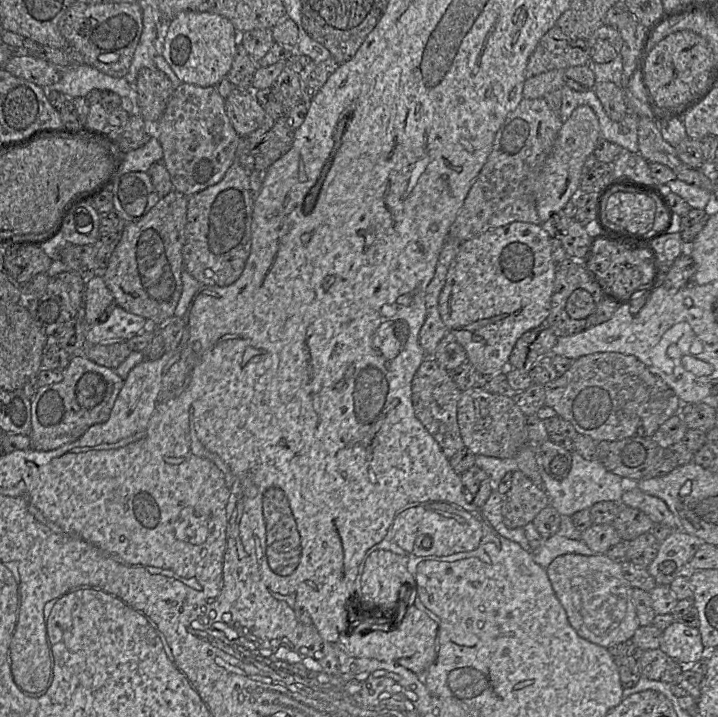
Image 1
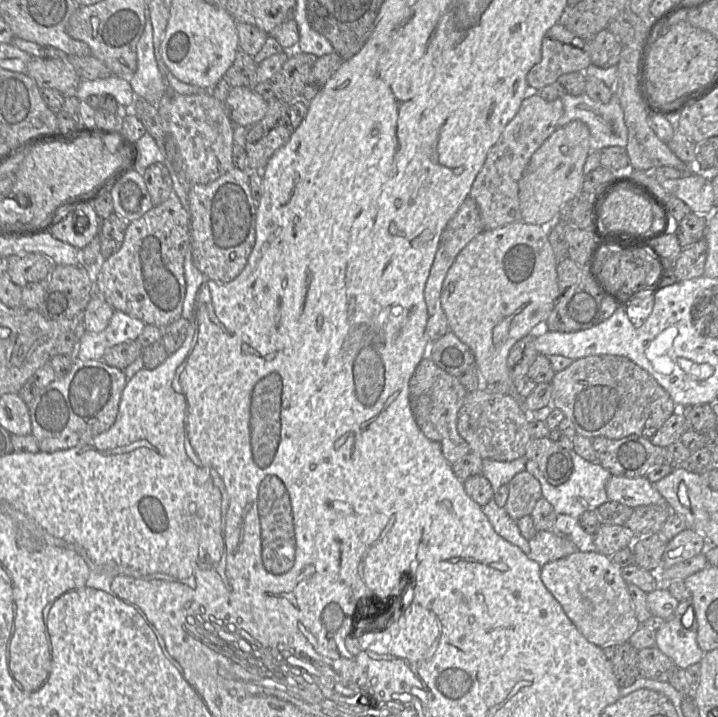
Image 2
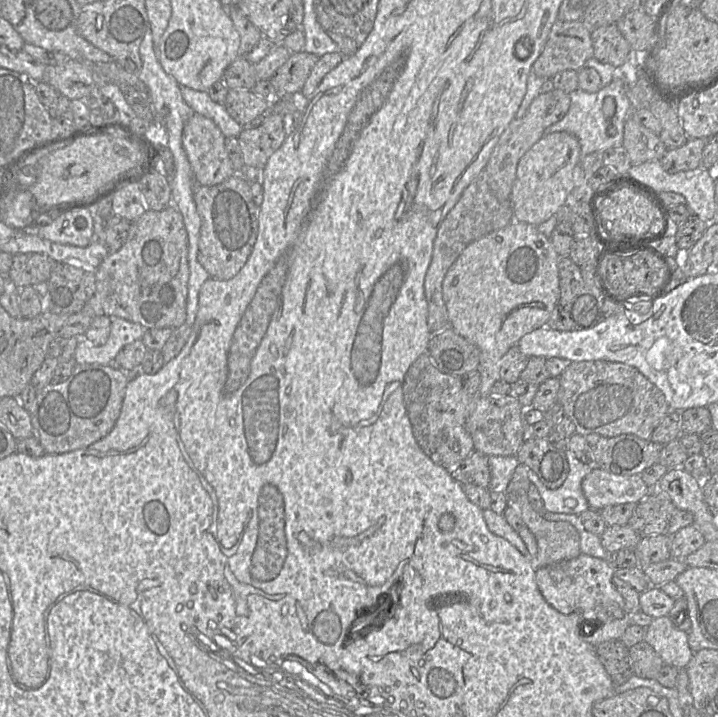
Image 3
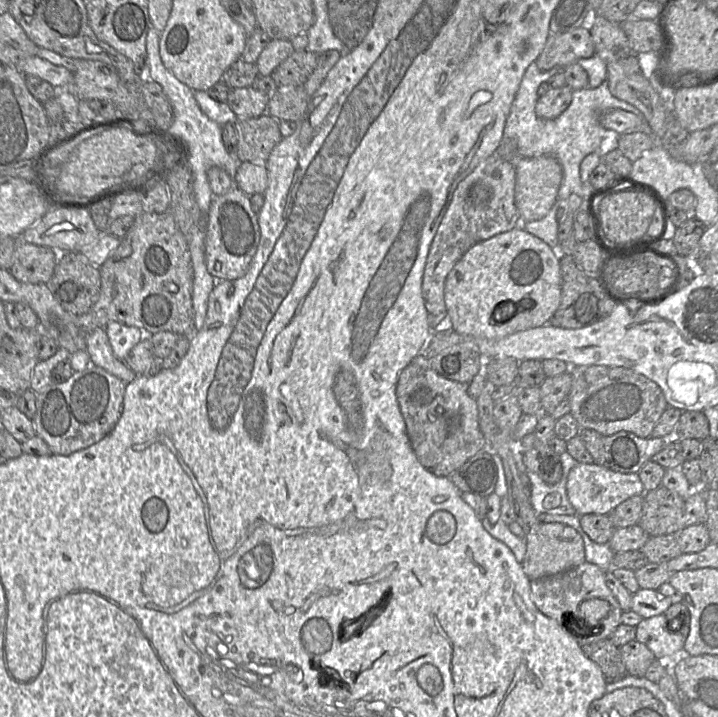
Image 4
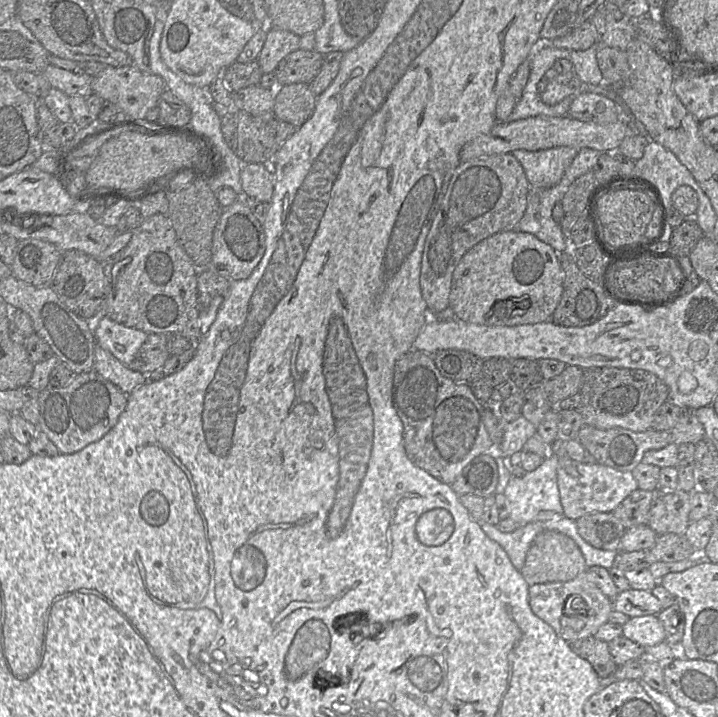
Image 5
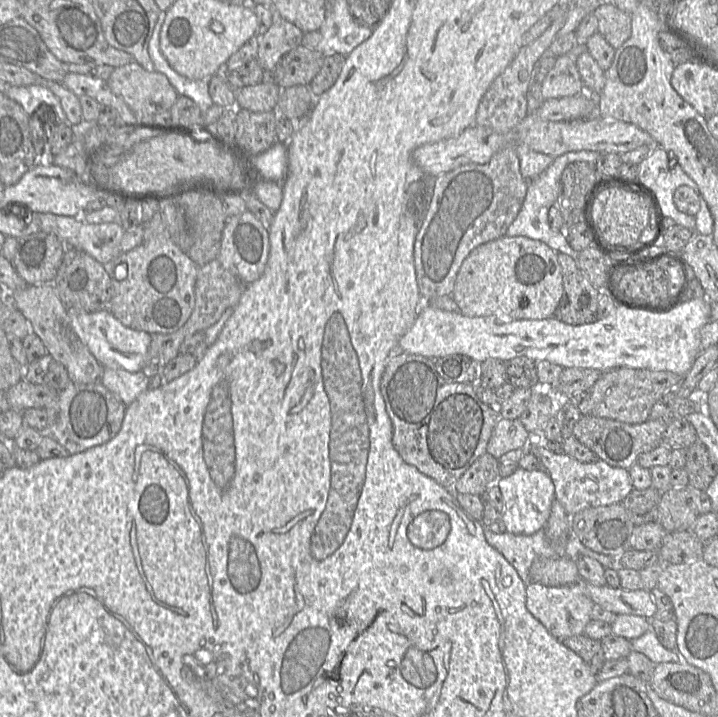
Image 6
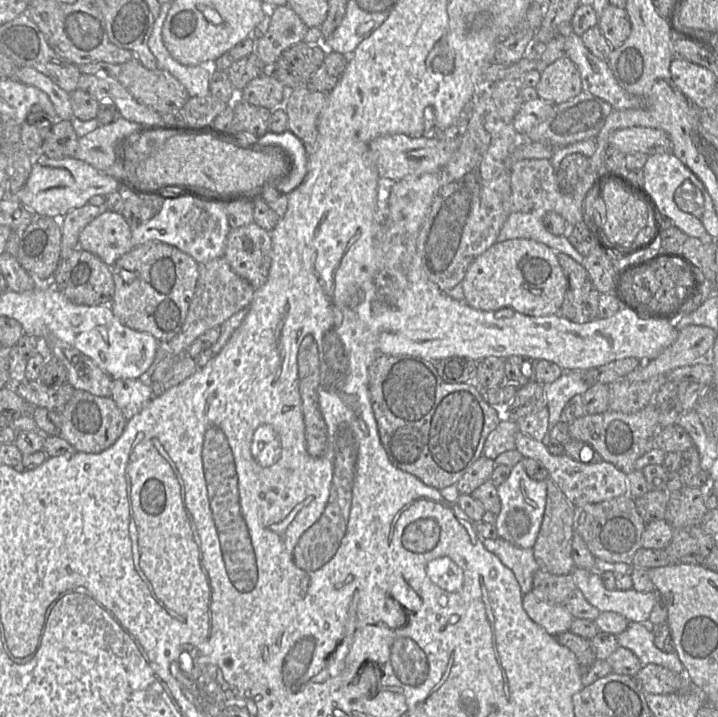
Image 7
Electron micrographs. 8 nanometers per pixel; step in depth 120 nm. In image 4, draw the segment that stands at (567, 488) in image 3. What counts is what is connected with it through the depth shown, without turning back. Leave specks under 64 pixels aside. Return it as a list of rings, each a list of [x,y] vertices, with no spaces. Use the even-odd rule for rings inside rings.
[[[567,451],[560,458],[562,477],[556,484],[547,484],[533,472],[527,472],[531,482],[530,501],[537,514],[577,515],[566,493],[568,474],[577,461]]]

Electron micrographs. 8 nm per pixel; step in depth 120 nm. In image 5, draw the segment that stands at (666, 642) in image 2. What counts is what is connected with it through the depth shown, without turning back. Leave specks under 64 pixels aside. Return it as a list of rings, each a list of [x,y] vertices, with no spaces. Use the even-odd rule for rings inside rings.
[[[657,615],[630,618],[622,625],[622,636],[642,647],[655,646],[665,641],[666,635]]]

